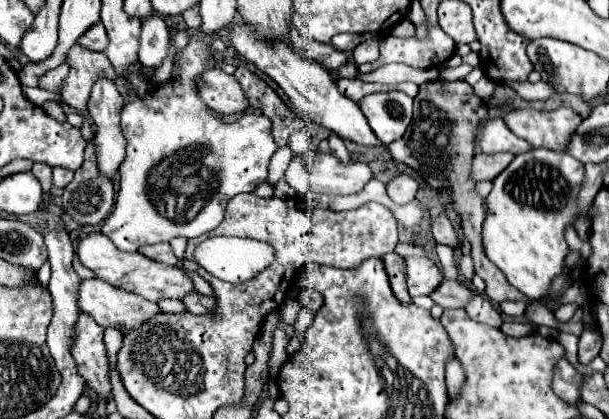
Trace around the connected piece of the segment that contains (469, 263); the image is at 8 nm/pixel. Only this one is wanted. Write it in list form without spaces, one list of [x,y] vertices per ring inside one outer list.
[[[461,254],[461,256],[459,256],[459,272],[461,272],[467,280],[473,278],[475,268],[473,268],[473,258],[471,258],[469,254]]]

